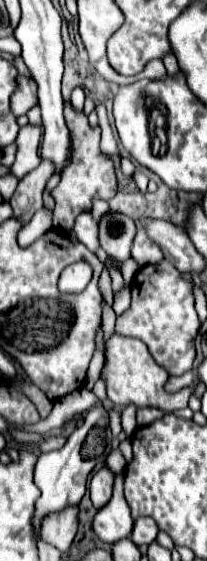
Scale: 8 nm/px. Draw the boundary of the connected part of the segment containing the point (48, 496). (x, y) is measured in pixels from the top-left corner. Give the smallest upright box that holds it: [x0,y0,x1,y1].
[33,406,111,538]

